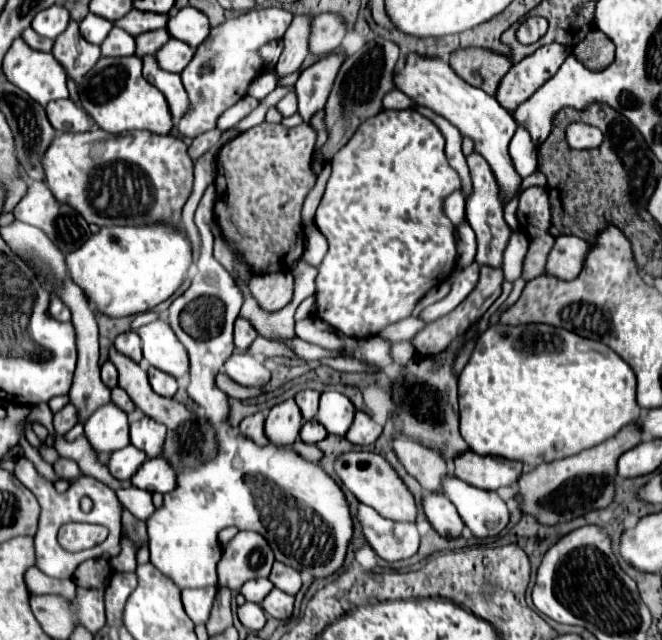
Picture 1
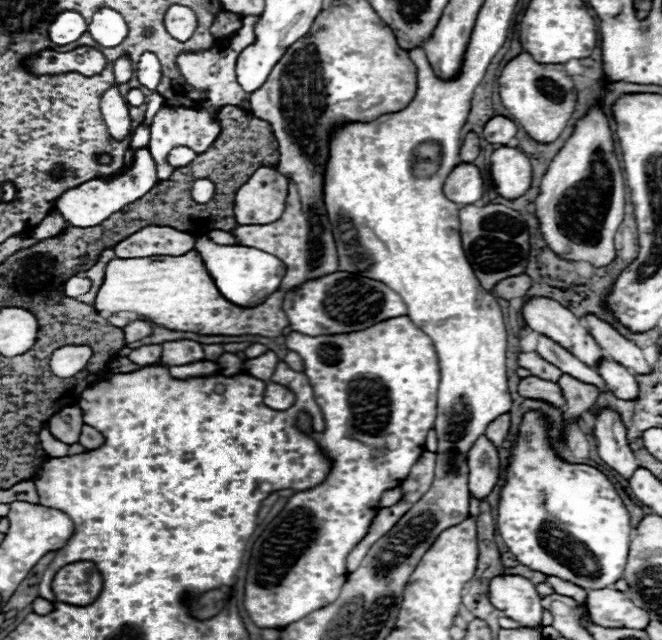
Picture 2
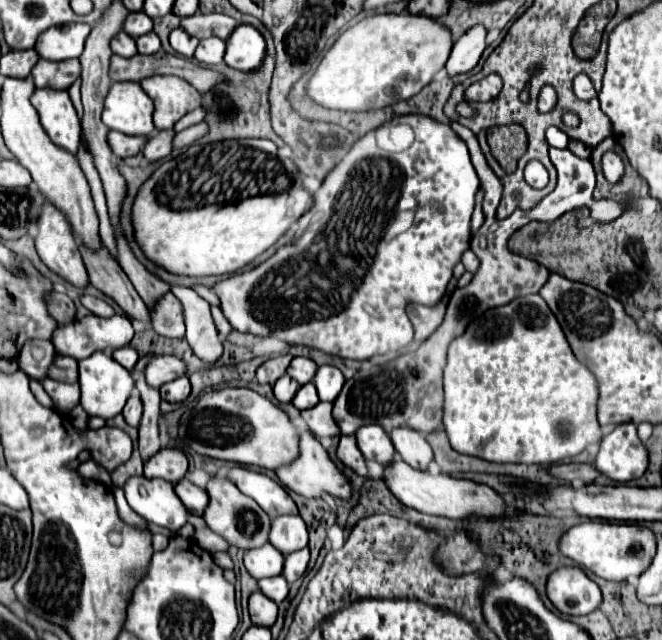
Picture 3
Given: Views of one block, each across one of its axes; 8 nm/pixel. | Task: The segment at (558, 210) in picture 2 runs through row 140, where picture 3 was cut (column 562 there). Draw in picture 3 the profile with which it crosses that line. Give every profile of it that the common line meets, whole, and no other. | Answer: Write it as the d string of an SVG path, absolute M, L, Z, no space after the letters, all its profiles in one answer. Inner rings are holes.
M564 566L554 570L546 582L546 596L568 616L590 614L602 602L602 592L580 568Z

